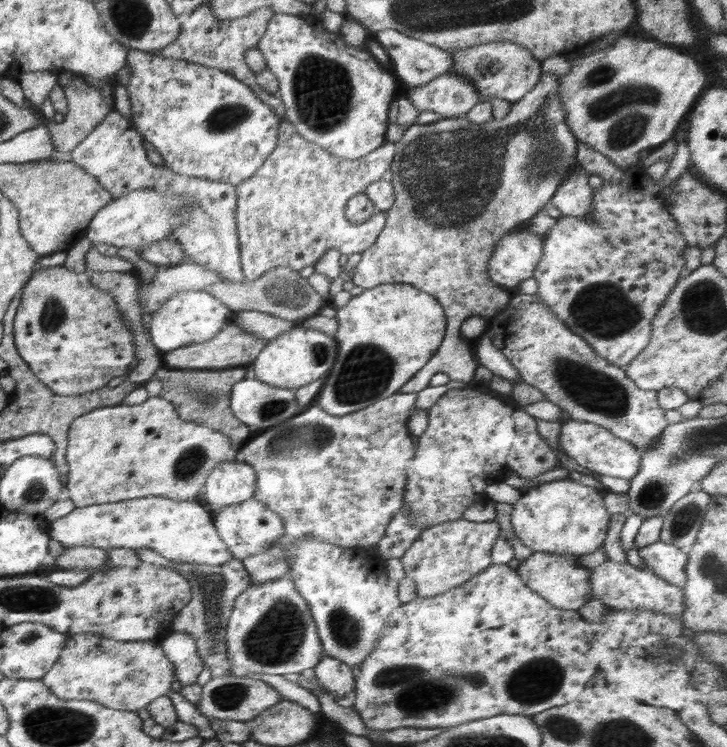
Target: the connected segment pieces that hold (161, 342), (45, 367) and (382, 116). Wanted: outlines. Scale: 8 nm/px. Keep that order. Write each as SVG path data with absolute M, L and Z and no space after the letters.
M187 290L175 294L152 315L149 334L151 342L161 355L181 346L198 344L214 338L222 329L233 311L206 290Z
M64 265L51 266L43 268L39 271L34 271L32 276L28 279L28 282L24 285L22 291L22 300L18 305L14 320L13 320L13 333L14 342L18 351L18 354L22 357L24 362L27 362L29 369L49 388L56 394L66 396L82 394L88 391L96 390L108 386L108 382L112 377L126 377L136 364L136 358L134 357L134 345L132 345L132 331L130 329L137 323L123 322L121 318L121 312L113 300L113 296L105 290L100 290L91 284L90 276L86 272L74 273Z
M276 13L265 26L266 30L262 38L255 44L260 49L262 57L264 58L268 71L272 72L279 82L279 95L282 104L285 106L284 119L288 120L296 129L296 132L303 136L308 142L313 142L322 148L325 148L330 154L337 156L337 158L347 158L354 160L355 158L362 158L382 146L386 142L386 129L388 125L388 109L396 97L396 75L387 69L383 69L380 63L367 51L358 50L353 46L348 46L343 39L340 32L331 32L324 27L320 16L314 14L288 14Z

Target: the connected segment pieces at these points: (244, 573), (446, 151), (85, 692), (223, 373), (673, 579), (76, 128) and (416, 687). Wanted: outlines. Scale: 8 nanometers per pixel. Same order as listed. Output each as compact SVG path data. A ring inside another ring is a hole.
M152 549L135 551L139 560L155 564L160 568L173 568L183 576L190 585L192 593L190 602L174 617L171 632L188 633L195 640L198 656L206 667L216 673L232 673L238 671L227 658L225 646L225 628L235 598L251 583L251 576L243 565L243 561L232 559L221 565L203 565L191 562L169 561Z
M543 73L537 80L536 86L533 86L531 91L528 91L523 97L520 97L511 106L511 111L504 118L496 120L492 118L482 124L476 124L470 121L466 116L458 116L456 118L439 119L433 123L422 125L412 125L404 131L401 140L395 143L395 155L389 170L392 171L392 188L394 189L394 199L396 202L384 212L386 222L384 228L380 231L378 238L374 244L361 252L358 264L353 268L353 273L349 278L350 282L354 282L355 286L362 286L365 289L371 289L382 284L409 284L426 294L431 294L442 305L444 314L447 316L447 325L444 333L444 338L432 358L411 378L402 388L400 393L417 393L429 386L430 378L438 372L444 372L450 380L471 382L479 362L475 355L475 350L467 345L467 342L459 333L462 323L471 316L483 316L491 320L500 314L509 303L510 294L506 292L504 287L497 285L489 277L489 260L495 246L498 244L501 236L504 236L511 229L514 229L518 224L524 223L526 219L534 216L538 211L542 210L546 203L554 198L555 190L560 186L560 183L567 177L567 174L579 165L577 162L577 139L570 130L566 122L565 110L561 101L559 91L559 76Z
M90 632L67 637L60 658L41 679L58 698L75 701L92 700L114 710L137 711L166 695L176 679L175 666L170 662L160 643L153 641L118 641Z
M164 365L157 369L156 376L162 384L159 396L170 402L178 413L178 417L184 421L196 422L207 428L216 430L230 440L232 448L239 449L244 446L253 436L250 429L238 421L229 408L230 395L233 386L244 380L247 367L229 367L220 370L198 370L198 369L170 369Z
M658 540L652 545L638 549L645 568L672 586L683 588L687 581L687 551Z
M75 73L75 75L77 78L68 86L63 87L67 98L67 113L63 122L45 123L49 126L51 141L58 152L70 152L76 148L110 111L115 110L114 90L115 85L118 84L116 74L111 74L106 78L94 78L82 73Z
M491 564L486 570L479 572L468 582L456 588L451 588L444 594L432 597L417 596L414 600L401 604L390 613L375 649L355 670L355 691L357 693L356 698L354 698L354 708L361 716L364 726L369 727L370 730L382 731L400 728L400 726L421 728L452 727L472 720L490 718L500 713L531 717L534 714L544 712L544 710L572 702L585 689L586 683L592 679L592 674L596 672L596 664L588 656L585 656L591 645L586 643L583 649L574 650L573 648L576 648L574 643L578 643L577 638L580 637L590 638L594 643L596 640L593 637L585 636L585 634L588 631L590 633L597 632L602 627L602 625L596 622L589 622L581 618L577 610L559 609L546 602L537 592L530 590L524 584L523 578L520 578L517 569L512 569L506 564ZM576 619L579 619L577 622L579 624L578 628L569 630L570 628L565 625L566 621L570 622L570 620Z

